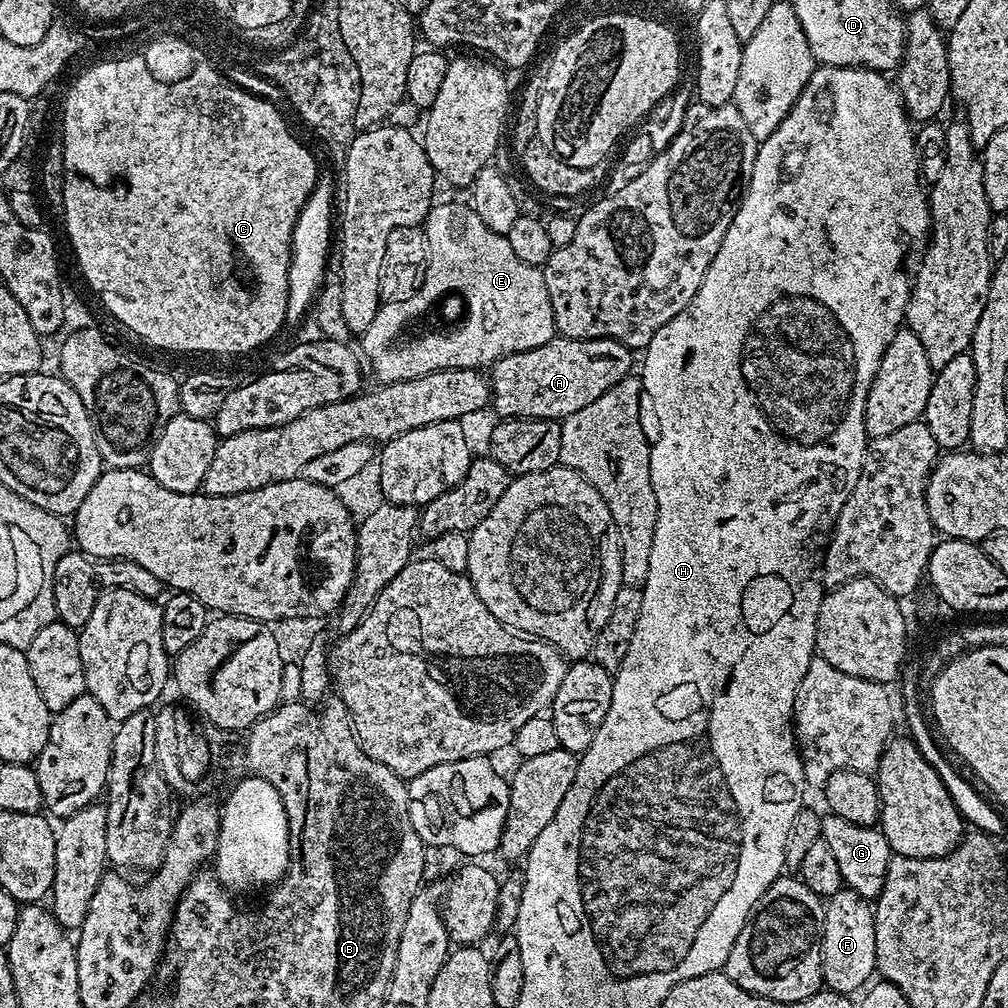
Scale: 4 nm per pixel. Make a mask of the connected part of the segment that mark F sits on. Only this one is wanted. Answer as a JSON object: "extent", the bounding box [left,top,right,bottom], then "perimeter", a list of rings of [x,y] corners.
{"extent":[820,887,874,994],"perimeter":[[[842,887],[838,894],[827,897],[823,901],[824,919],[820,929],[820,958],[822,961],[822,980],[830,986],[831,991],[845,994],[855,993],[856,984],[864,980],[864,976],[873,975],[874,972],[874,949],[872,946],[872,922],[874,908],[871,903],[857,896],[854,890]]]}

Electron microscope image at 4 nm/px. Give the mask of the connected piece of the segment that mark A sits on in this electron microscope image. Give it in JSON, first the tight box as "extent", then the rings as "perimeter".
{"extent":[490,338,633,421],"perimeter":[[[554,338],[534,350],[515,352],[497,360],[490,368],[491,411],[497,412],[500,418],[517,420],[558,420],[564,421],[570,414],[590,406],[594,398],[602,398],[610,386],[622,382],[633,371],[633,353],[624,344],[616,340],[569,340]]]}

